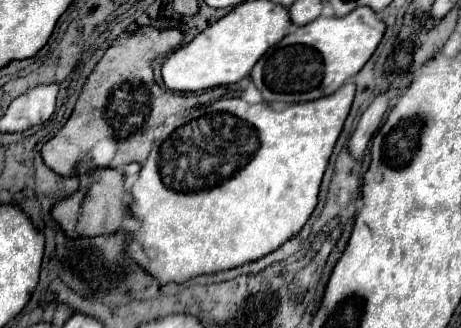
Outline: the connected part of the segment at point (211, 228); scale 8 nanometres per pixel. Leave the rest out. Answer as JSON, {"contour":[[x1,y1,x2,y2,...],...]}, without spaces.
{"contour":[[350,80,330,96,290,104,280,112,266,102,248,104,242,98,220,98,212,104,190,108,162,124,156,130,162,134,152,144,140,178,132,186,136,202,130,206,130,212,142,220,142,226,132,234,128,254,154,274,160,284,168,284,184,282,198,274,230,270,280,248,302,230,318,204,322,176,344,128,354,94,356,84]]}

